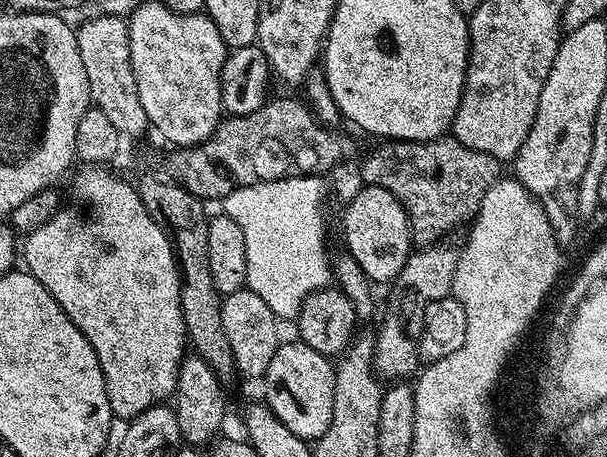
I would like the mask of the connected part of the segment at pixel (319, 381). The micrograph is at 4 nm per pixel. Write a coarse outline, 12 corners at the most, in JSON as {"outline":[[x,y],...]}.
{"outline":[[307,343],[279,345],[264,402],[296,437],[332,421],[335,364]]}

